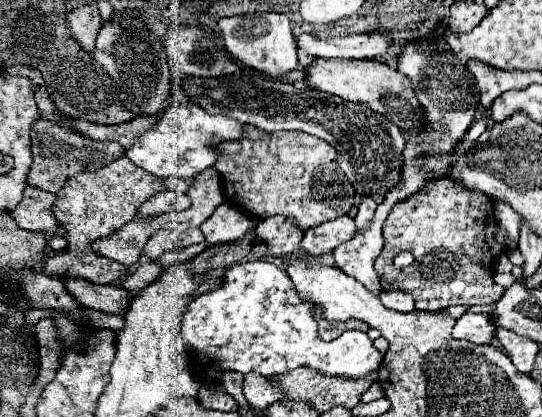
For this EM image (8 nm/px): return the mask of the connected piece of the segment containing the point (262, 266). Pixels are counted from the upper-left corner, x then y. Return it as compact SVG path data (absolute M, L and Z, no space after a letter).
M252 261L252 263L238 263L226 269L222 277L222 285L206 291L204 295L190 301L184 313L184 341L194 353L198 353L198 361L202 367L216 369L216 371L238 371L246 373L264 373L264 375L280 375L288 373L298 367L314 367L328 377L366 377L380 367L382 355L374 347L372 339L362 331L346 331L342 337L324 343L318 337L316 321L310 315L312 305L308 301L300 301L288 273L274 263L268 261Z

